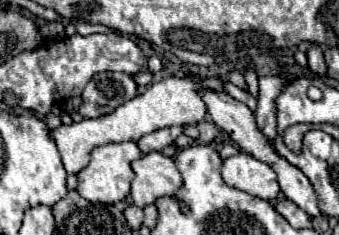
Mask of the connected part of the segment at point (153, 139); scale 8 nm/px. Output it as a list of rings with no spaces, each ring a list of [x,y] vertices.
[[[172,126],[172,128],[160,128],[152,134],[146,134],[144,138],[140,138],[136,144],[138,148],[148,154],[148,152],[162,152],[166,146],[172,146],[172,142],[184,132],[184,126]]]

